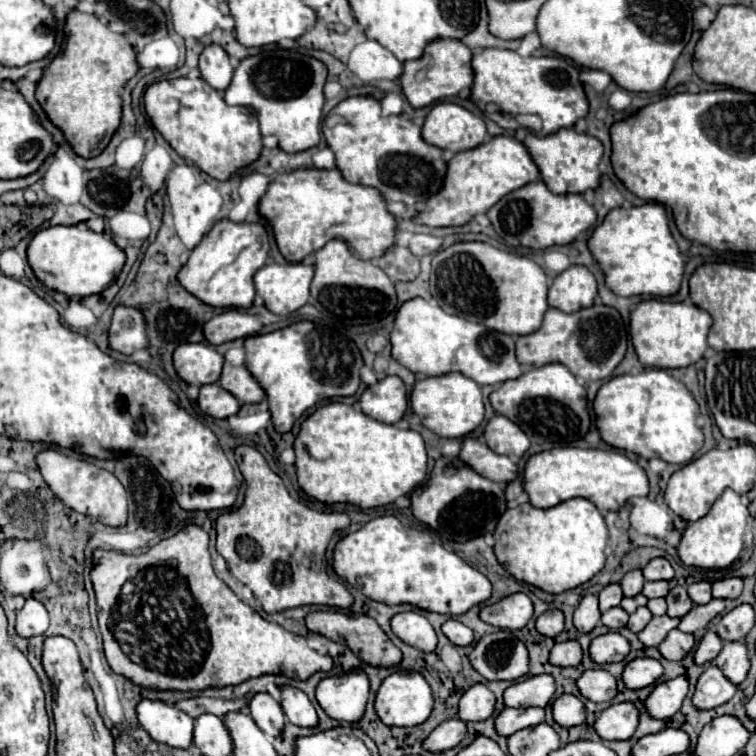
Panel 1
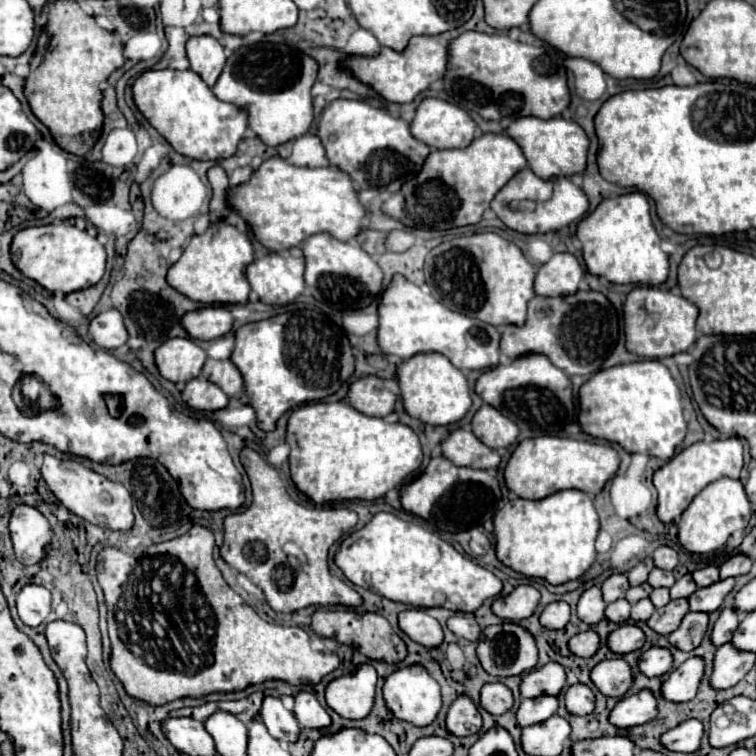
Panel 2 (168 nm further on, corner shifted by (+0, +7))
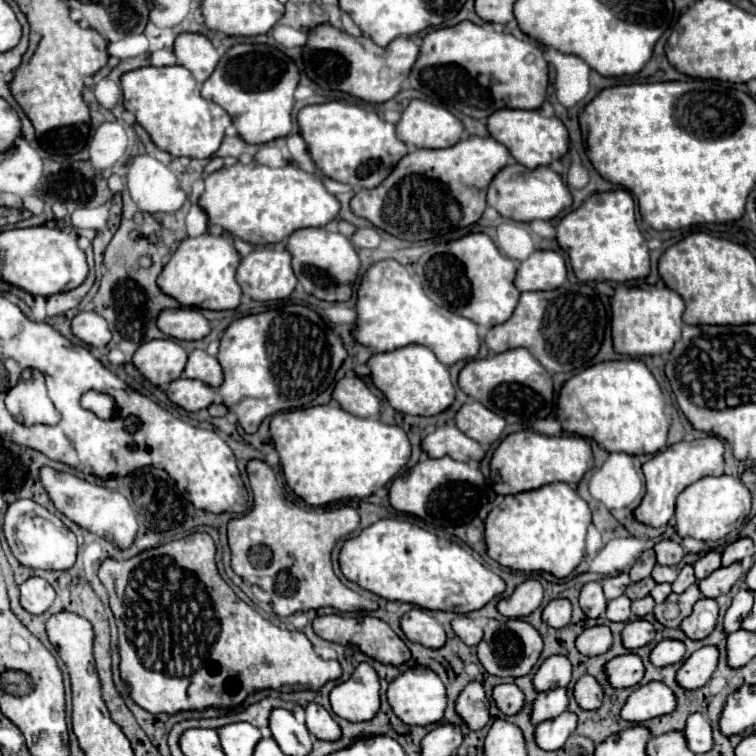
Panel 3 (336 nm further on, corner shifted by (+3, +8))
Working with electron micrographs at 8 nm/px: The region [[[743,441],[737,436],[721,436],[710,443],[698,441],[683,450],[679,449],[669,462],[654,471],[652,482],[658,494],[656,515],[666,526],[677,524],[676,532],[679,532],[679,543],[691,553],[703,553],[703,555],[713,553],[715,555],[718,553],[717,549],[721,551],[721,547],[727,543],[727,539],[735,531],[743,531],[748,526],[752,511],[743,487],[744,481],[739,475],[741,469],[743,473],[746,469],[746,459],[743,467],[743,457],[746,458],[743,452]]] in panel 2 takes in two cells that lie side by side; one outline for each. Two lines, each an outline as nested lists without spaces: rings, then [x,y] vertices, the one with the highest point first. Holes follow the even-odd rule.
[[[721,436],[710,443],[698,441],[683,450],[679,449],[669,462],[664,463],[660,469],[654,471],[652,482],[658,494],[658,505],[656,506],[658,519],[666,526],[677,524],[683,511],[689,507],[695,496],[699,495],[707,485],[723,477],[742,479],[739,473],[741,473],[741,469],[743,469],[743,473],[746,469],[746,459],[743,467],[743,457],[746,458],[746,454],[743,452],[743,441],[737,436]]]
[[[723,477],[707,485],[699,495],[695,496],[695,499],[683,511],[679,522],[677,522],[676,532],[679,532],[679,543],[687,551],[715,555],[718,553],[717,549],[721,551],[721,547],[727,543],[727,539],[735,531],[743,531],[748,526],[747,523],[750,521],[752,511],[743,486],[743,479]]]

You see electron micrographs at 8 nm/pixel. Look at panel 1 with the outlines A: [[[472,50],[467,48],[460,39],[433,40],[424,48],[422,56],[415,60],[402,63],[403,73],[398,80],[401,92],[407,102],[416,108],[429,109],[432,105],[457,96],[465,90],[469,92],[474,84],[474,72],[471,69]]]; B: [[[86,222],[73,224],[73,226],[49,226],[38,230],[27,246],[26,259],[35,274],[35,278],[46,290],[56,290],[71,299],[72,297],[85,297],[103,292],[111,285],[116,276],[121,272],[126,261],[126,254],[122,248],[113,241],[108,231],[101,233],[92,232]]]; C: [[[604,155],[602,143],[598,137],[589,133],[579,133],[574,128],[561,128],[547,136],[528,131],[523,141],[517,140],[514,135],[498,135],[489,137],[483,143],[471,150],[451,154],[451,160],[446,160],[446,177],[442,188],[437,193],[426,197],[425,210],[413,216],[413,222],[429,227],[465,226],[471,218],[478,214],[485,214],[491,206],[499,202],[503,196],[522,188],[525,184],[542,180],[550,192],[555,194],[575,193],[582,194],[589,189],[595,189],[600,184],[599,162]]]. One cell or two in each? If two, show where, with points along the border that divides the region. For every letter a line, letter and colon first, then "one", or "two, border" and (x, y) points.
A: one
B: one
C: two, border (523, 141), (522, 143), (538, 169), (540, 178)

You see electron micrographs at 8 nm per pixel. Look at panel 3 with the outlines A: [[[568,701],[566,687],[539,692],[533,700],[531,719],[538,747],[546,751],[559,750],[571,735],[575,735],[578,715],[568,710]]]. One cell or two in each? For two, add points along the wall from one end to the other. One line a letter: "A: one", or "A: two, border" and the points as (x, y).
A: two, border (567, 710), (565, 709), (551, 719), (544, 719), (535, 725)

